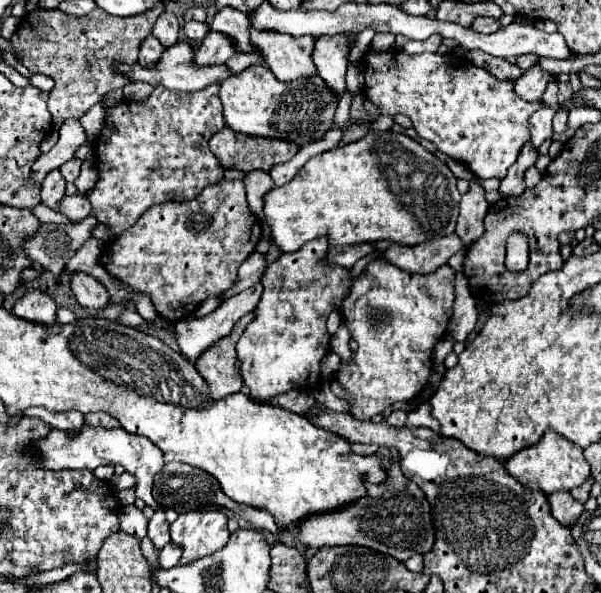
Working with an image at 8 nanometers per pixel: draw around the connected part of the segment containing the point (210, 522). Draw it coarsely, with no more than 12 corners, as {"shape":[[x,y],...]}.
{"shape":[[186,511],[170,525],[188,563],[228,543],[222,511]]}

